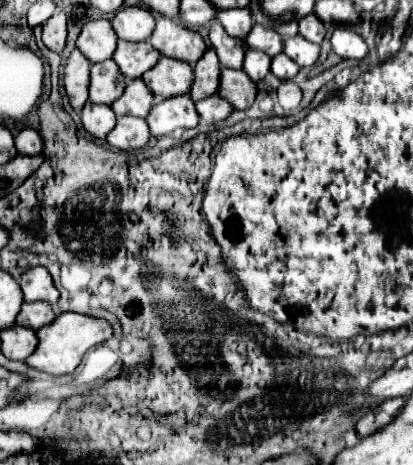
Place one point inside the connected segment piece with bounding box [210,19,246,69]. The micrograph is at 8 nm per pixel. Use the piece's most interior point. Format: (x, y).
(230, 50)

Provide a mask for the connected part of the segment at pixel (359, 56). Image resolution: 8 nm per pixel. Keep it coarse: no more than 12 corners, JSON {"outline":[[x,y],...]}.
{"outline":[[348,27],[332,35],[332,51],[342,59],[368,57],[364,37]]}

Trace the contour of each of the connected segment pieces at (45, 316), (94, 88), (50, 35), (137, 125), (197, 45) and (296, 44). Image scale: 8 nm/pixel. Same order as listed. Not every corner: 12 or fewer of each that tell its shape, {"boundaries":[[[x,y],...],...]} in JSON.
{"boundaries":[[[24,303],[16,323],[40,329],[56,319],[48,303]],[[114,59],[92,65],[90,101],[114,103],[128,79]],[[56,11],[42,25],[42,41],[62,53],[66,47],[66,15]],[[118,117],[106,141],[114,149],[140,149],[150,139],[146,119]],[[158,19],[150,43],[162,55],[196,63],[206,51],[200,33]],[[296,35],[284,41],[284,53],[300,67],[314,67],[320,45]]]}

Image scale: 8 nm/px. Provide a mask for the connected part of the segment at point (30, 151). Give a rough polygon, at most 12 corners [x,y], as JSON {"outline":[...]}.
{"outline":[[22,129],[16,149],[24,155],[42,155],[44,139],[36,129]]}

